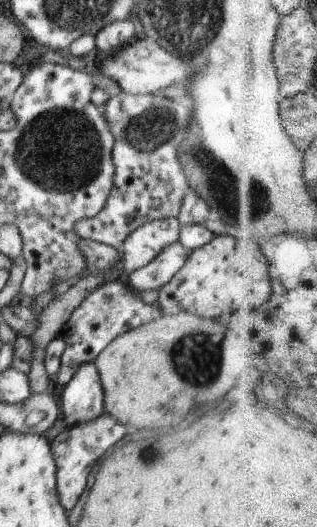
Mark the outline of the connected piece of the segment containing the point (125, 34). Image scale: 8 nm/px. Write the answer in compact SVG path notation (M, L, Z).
M115 20L96 34L96 47L105 54L117 54L119 48L127 46L137 34L137 25L131 20Z

